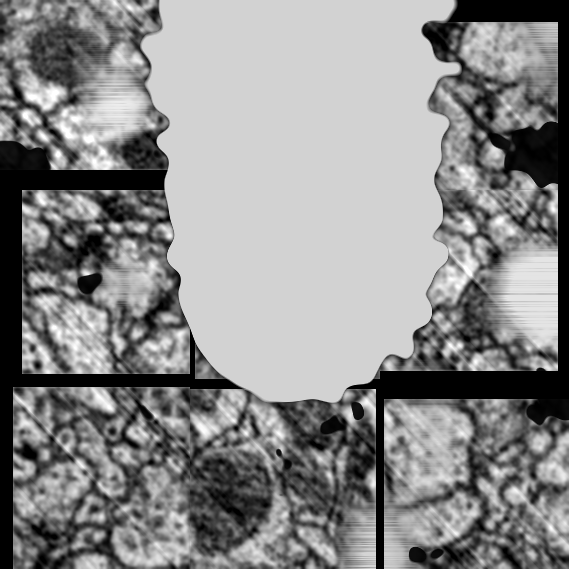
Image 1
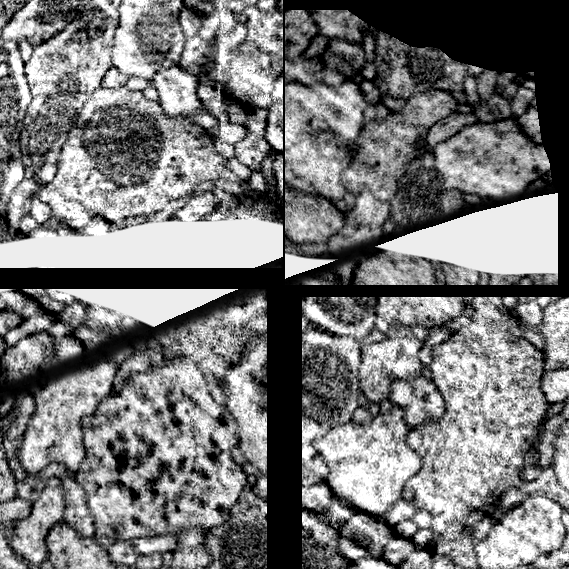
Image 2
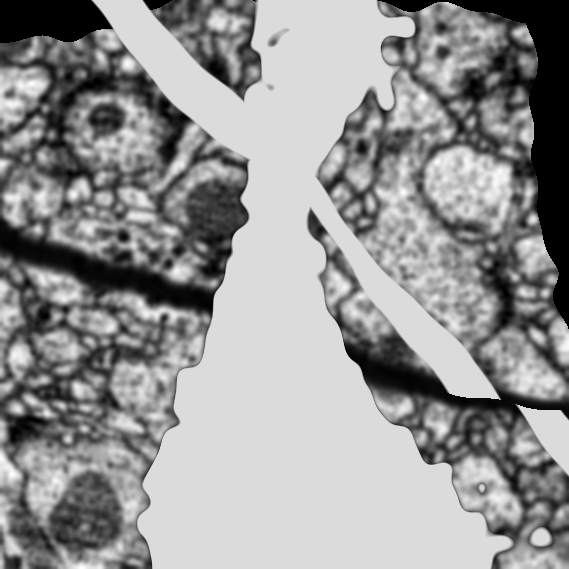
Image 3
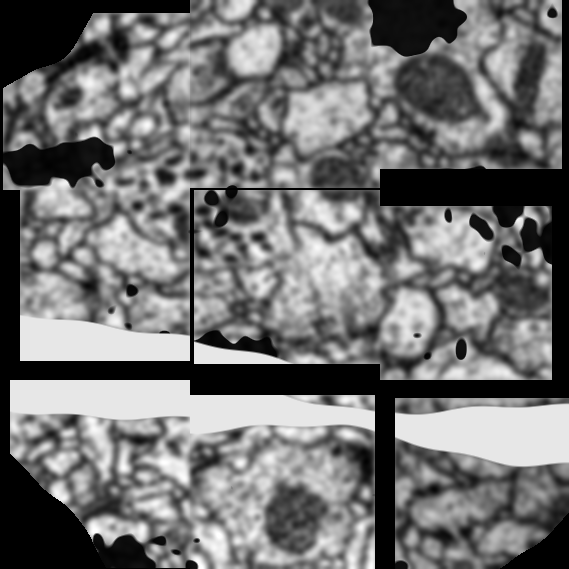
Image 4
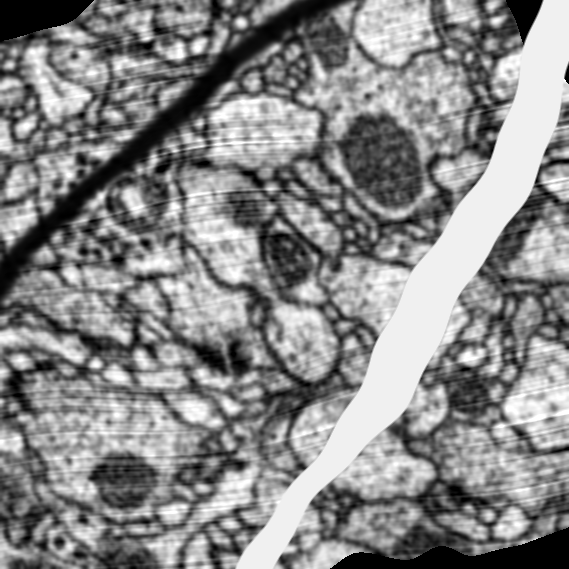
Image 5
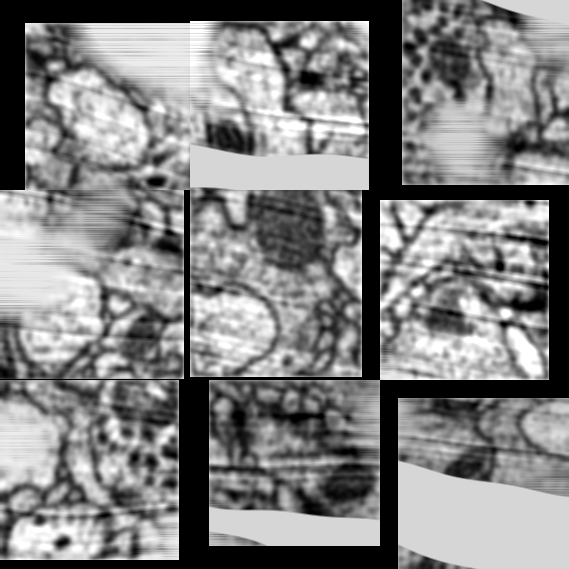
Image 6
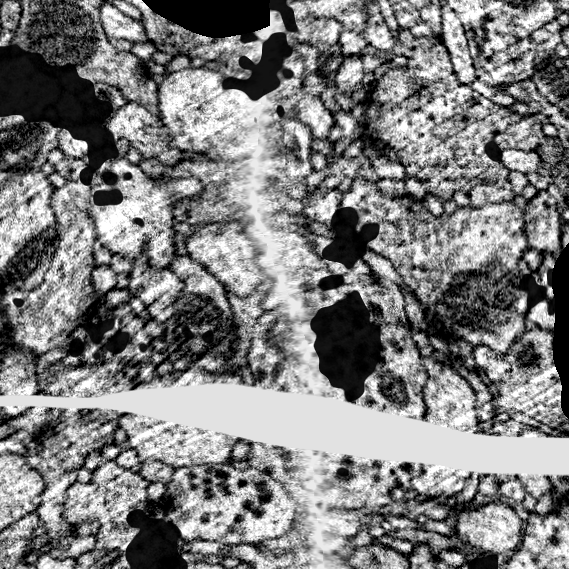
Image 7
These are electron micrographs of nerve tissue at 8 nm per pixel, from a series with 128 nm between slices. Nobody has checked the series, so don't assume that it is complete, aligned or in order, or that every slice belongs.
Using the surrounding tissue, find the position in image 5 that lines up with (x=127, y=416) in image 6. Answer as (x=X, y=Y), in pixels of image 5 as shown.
(x=149, y=181)

